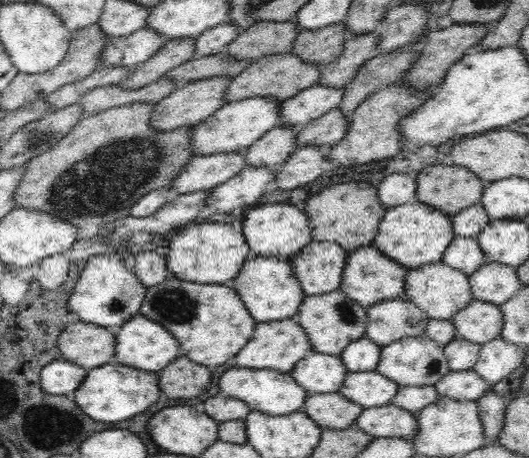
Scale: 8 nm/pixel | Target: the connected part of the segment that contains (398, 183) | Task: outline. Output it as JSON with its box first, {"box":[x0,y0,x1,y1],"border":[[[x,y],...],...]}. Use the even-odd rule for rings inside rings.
{"box":[377,174,416,208],"border":[[[394,174],[385,177],[377,186],[382,205],[394,208],[409,203],[416,195],[416,179],[412,174]]]}

